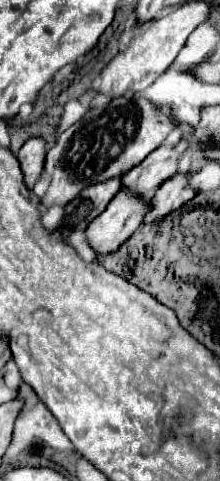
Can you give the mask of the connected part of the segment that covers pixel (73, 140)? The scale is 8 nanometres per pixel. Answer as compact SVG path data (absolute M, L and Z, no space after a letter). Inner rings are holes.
M121 96L111 100L107 106L91 108L57 138L57 144L47 154L45 170L51 174L51 186L41 200L43 206L67 204L77 198L85 186L131 170L137 162L145 160L145 156L153 152L175 128L175 110L171 106L163 108L147 98L139 98L139 104L135 104L133 98Z

